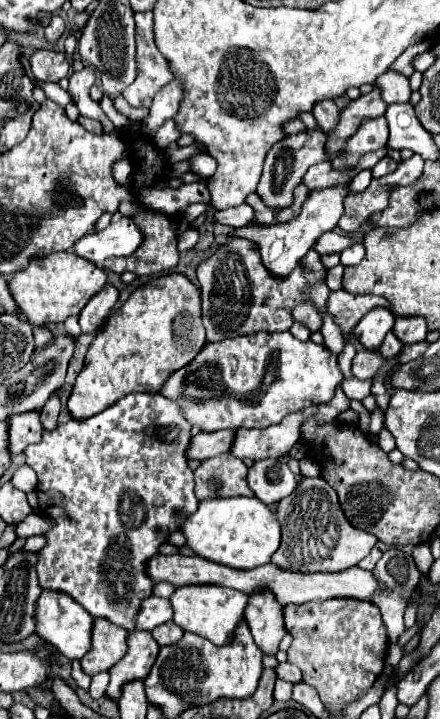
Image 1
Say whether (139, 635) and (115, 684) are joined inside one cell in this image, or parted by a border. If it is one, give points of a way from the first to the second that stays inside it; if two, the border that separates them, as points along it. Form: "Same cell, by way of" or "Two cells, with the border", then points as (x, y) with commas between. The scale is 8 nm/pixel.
Same cell, by way of (137, 663)

